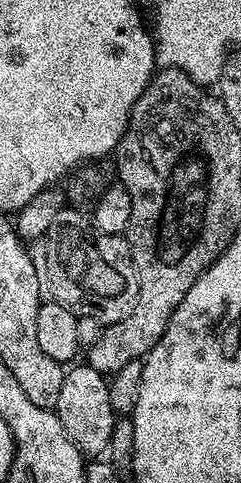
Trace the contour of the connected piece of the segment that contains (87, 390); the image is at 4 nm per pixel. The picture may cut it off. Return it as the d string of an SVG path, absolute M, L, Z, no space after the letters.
M70 366L65 372L63 389L59 389L59 401L55 410L67 437L81 450L82 456L101 457L108 452L113 427L118 420L111 409L109 384L106 376L99 374L94 367L75 366Z

